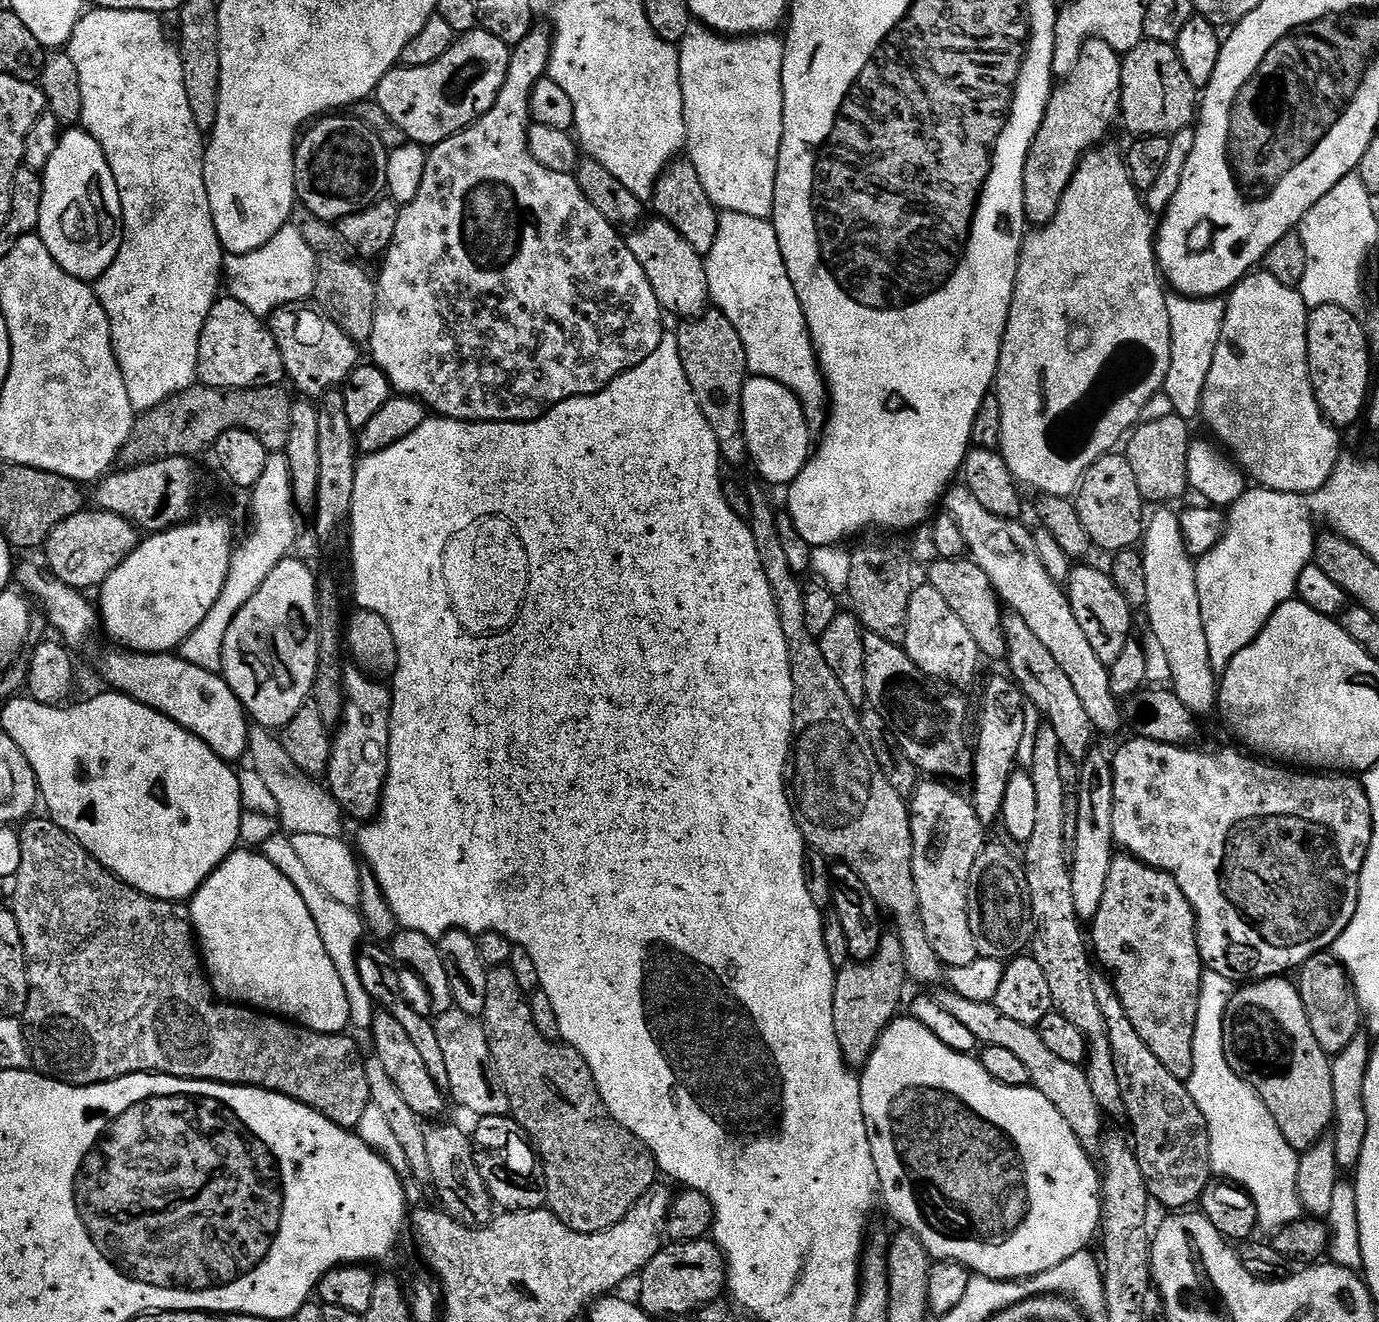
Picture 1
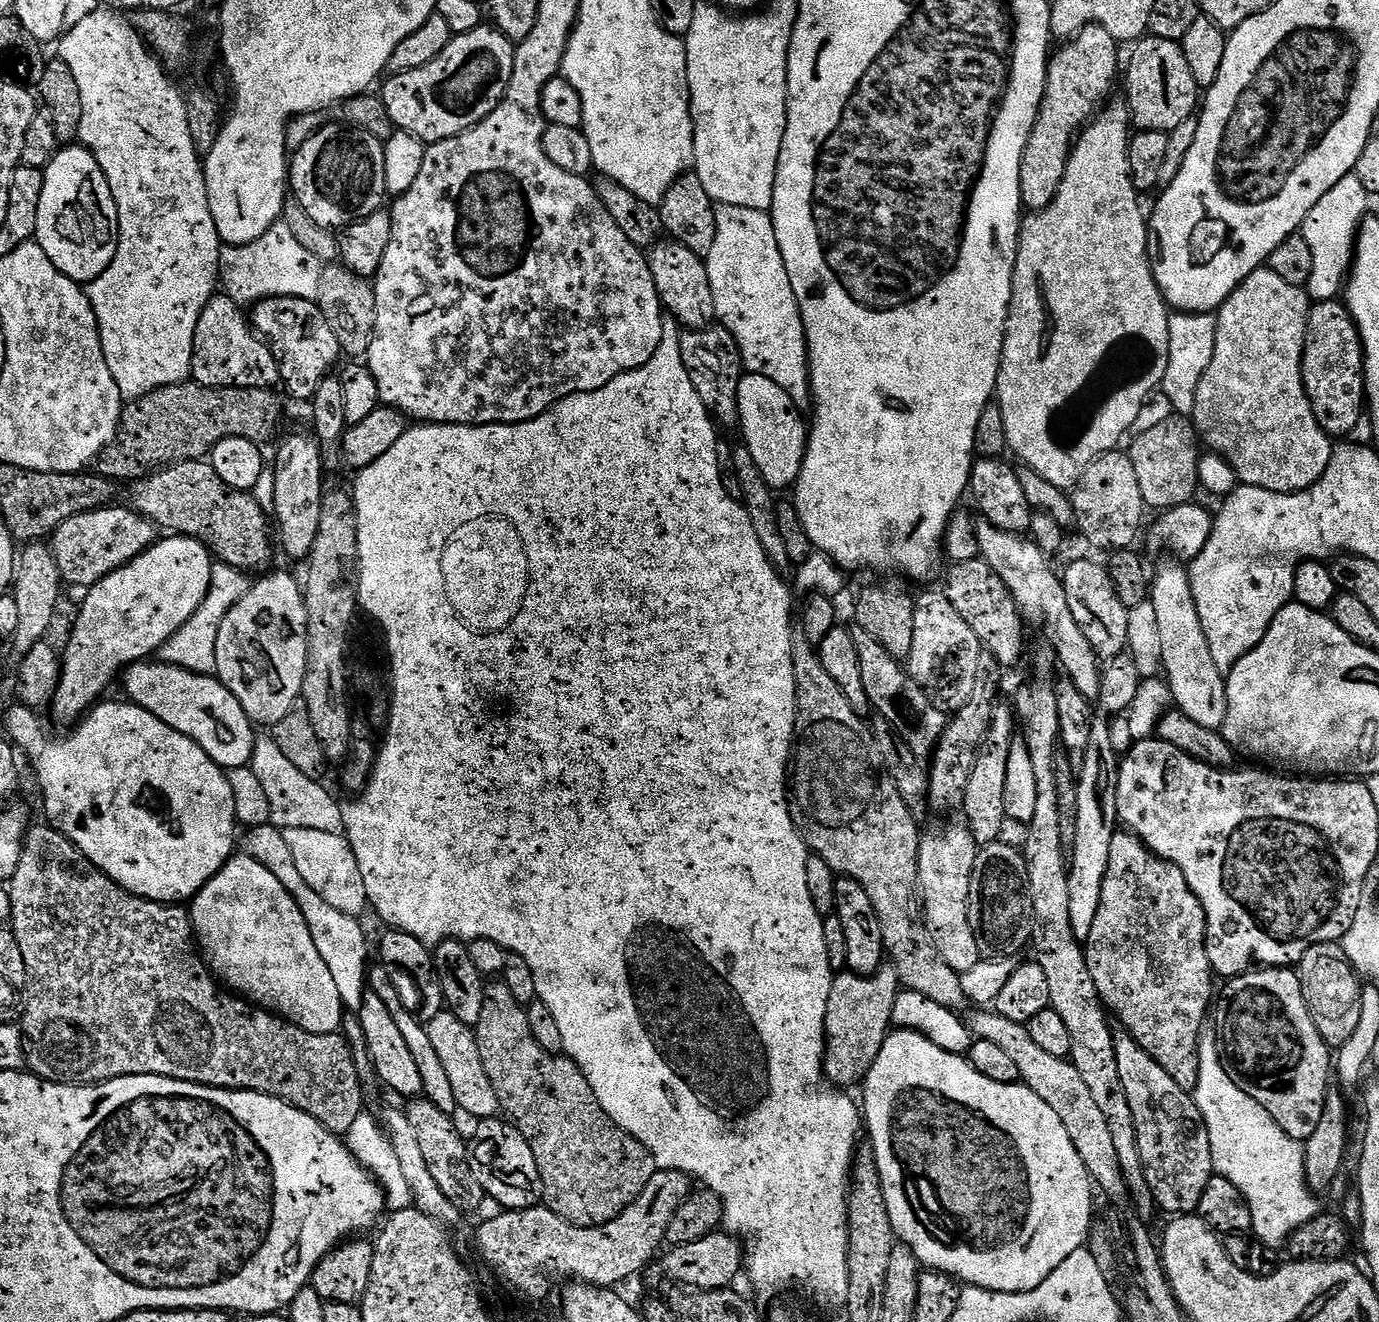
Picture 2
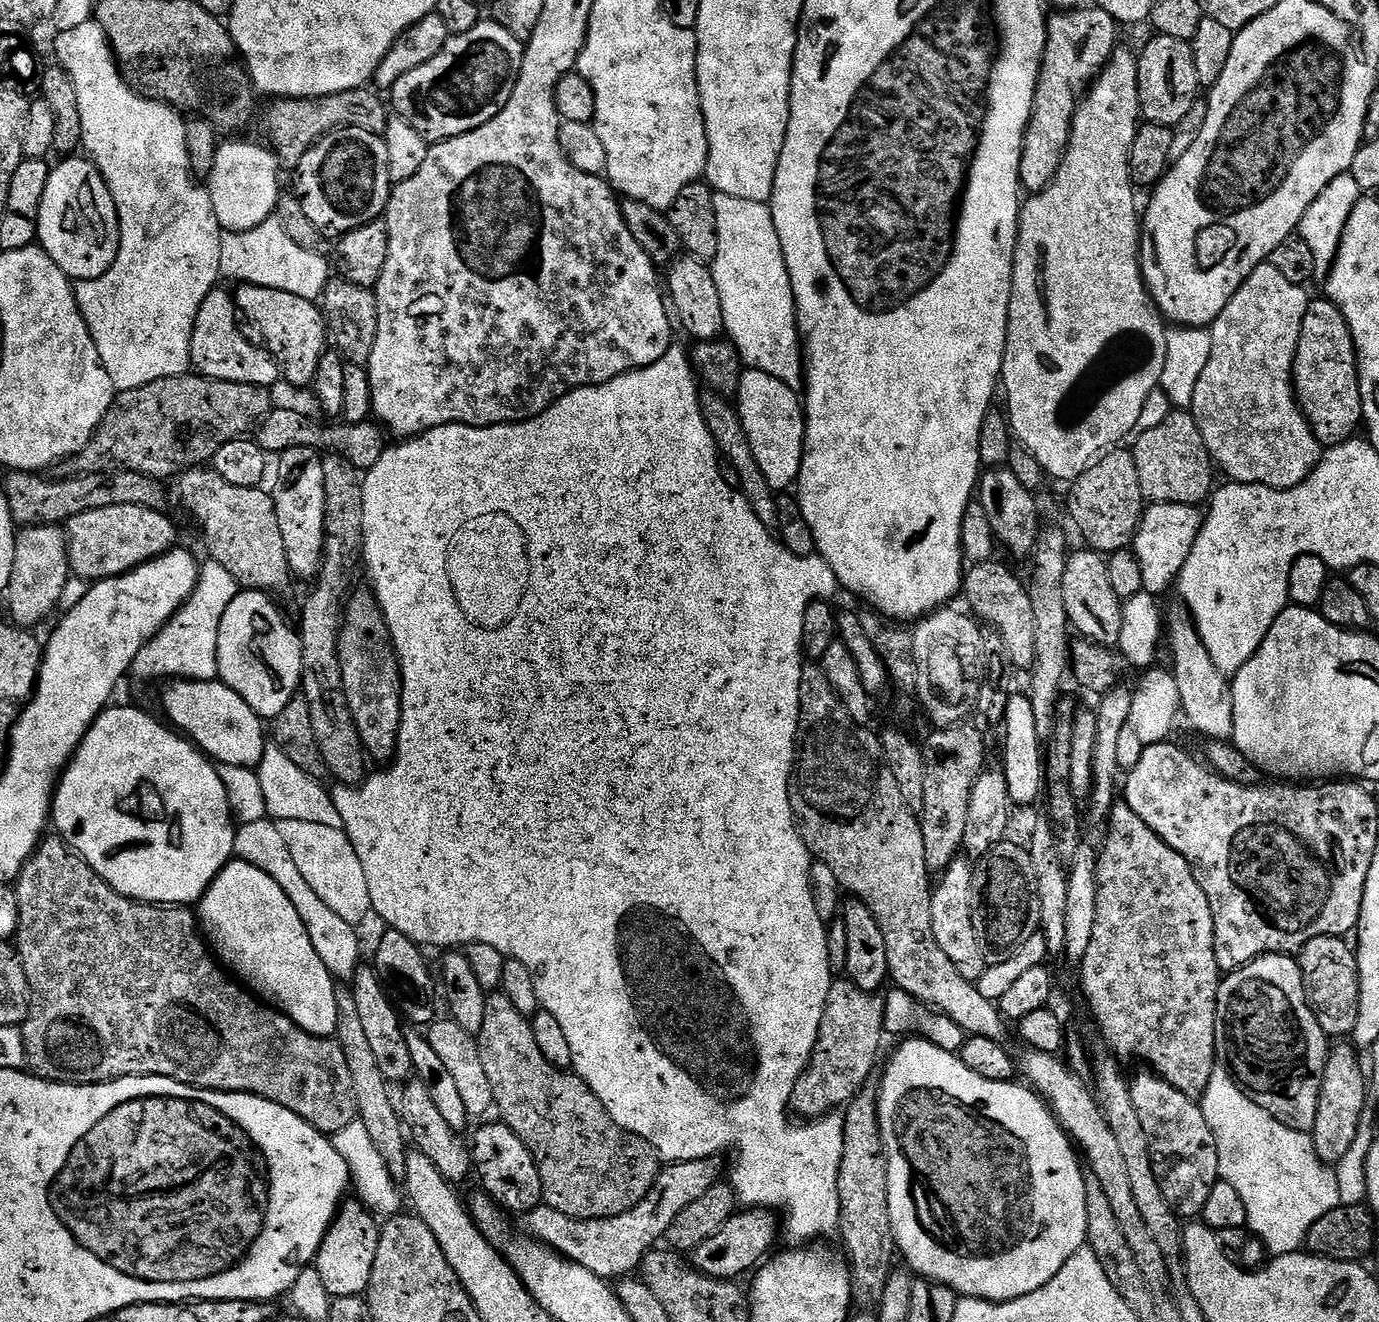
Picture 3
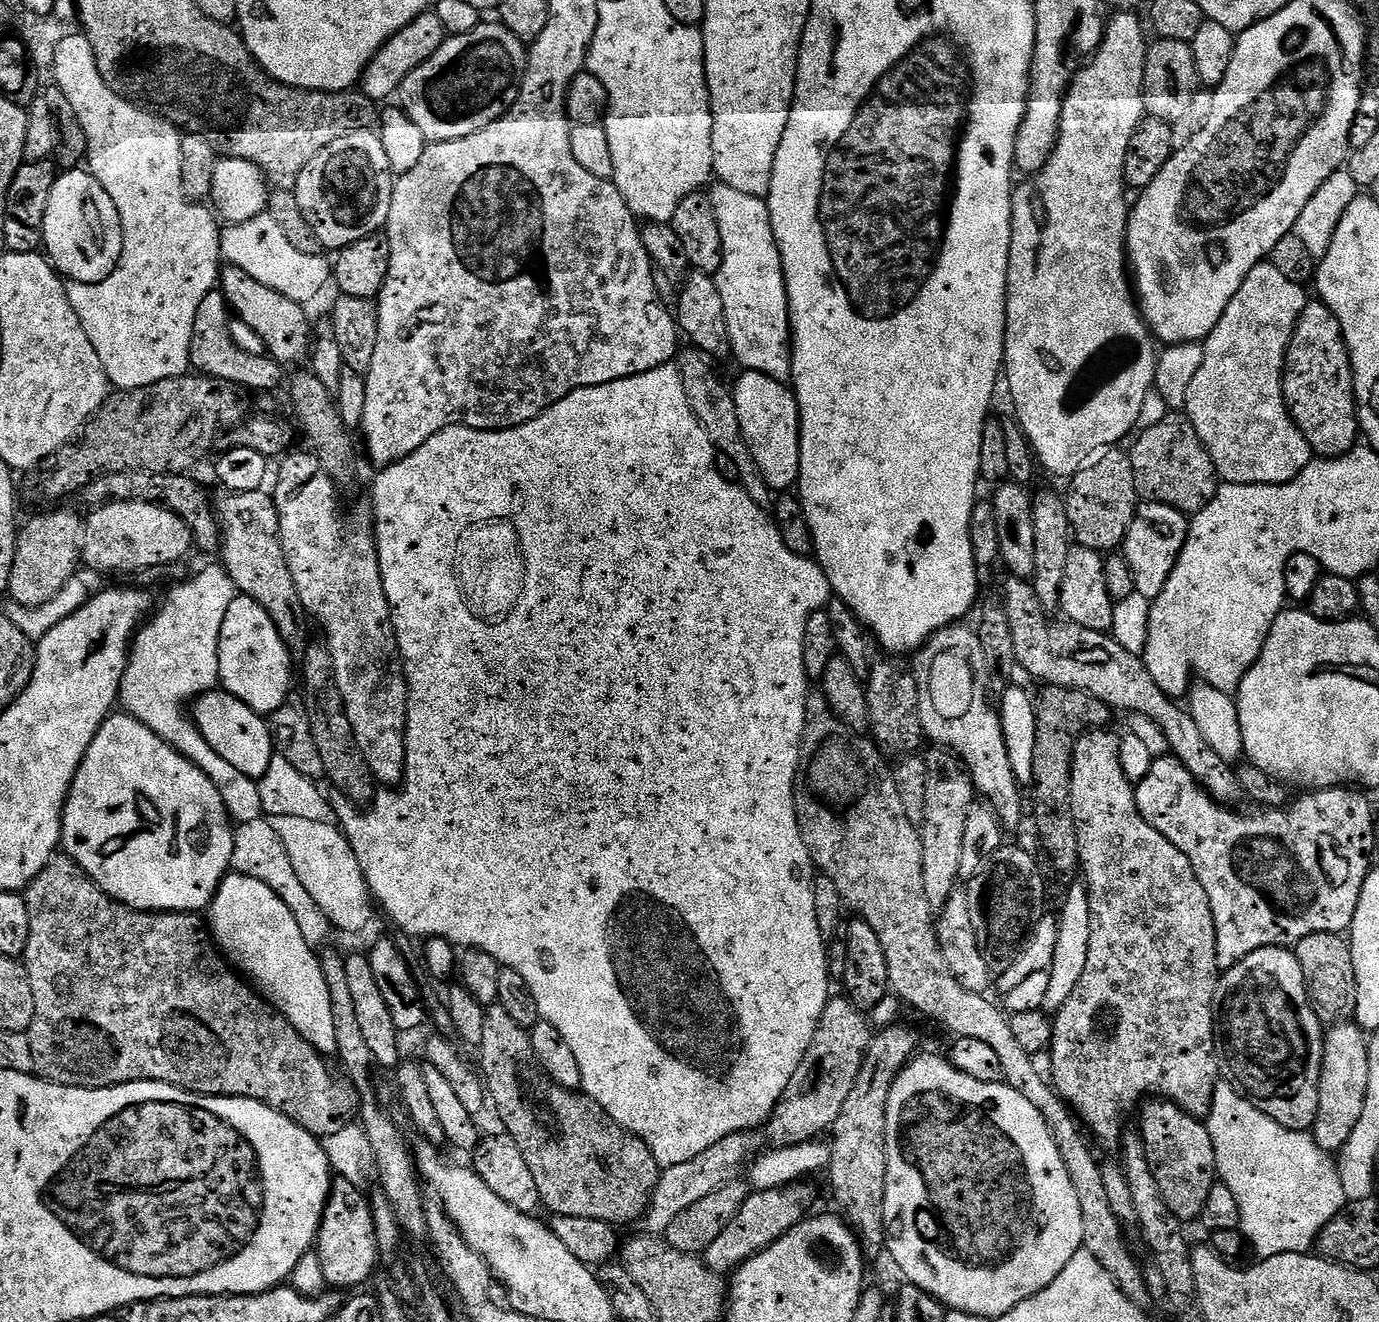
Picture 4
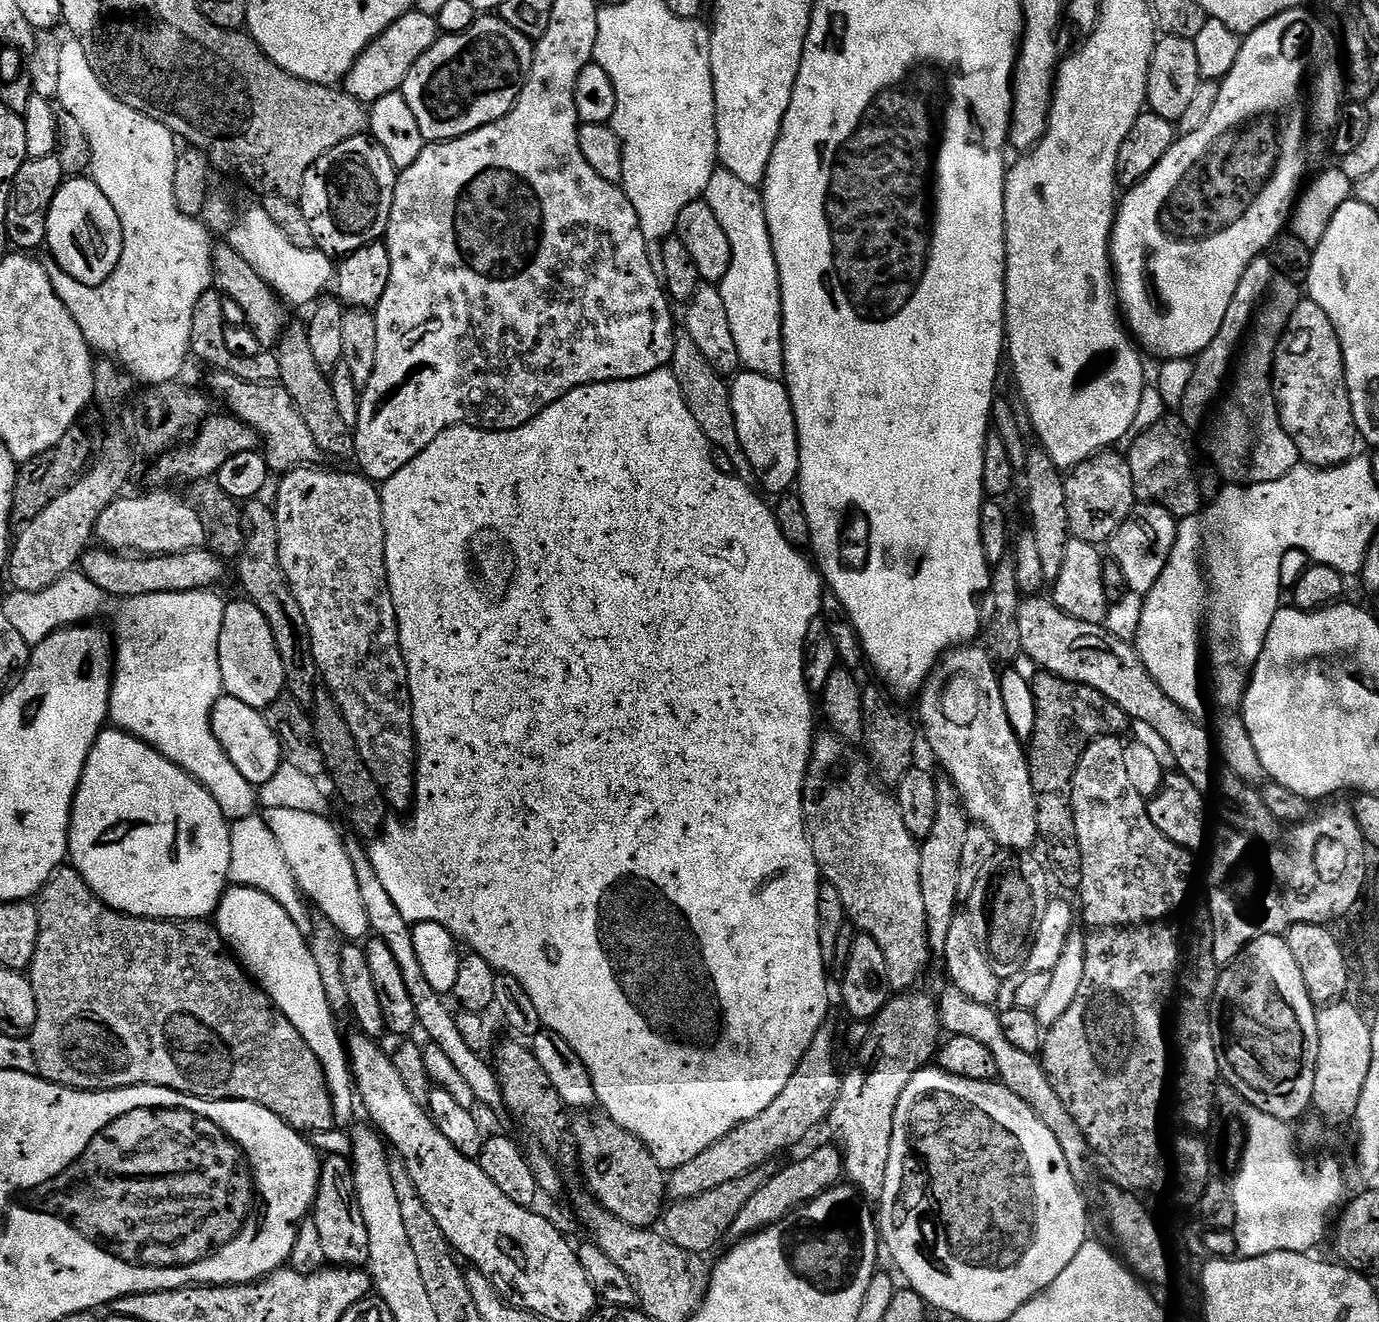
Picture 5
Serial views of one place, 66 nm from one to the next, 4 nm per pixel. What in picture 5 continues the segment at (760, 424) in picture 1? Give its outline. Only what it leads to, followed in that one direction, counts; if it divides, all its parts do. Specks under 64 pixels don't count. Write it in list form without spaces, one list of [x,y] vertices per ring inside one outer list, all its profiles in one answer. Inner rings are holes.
[[[741,370],[736,373],[730,384],[734,422],[738,426],[738,442],[752,467],[755,483],[768,492],[783,494],[797,483],[800,474],[800,443],[796,437],[794,406],[788,393],[788,385],[783,379],[775,380],[769,376]]]

